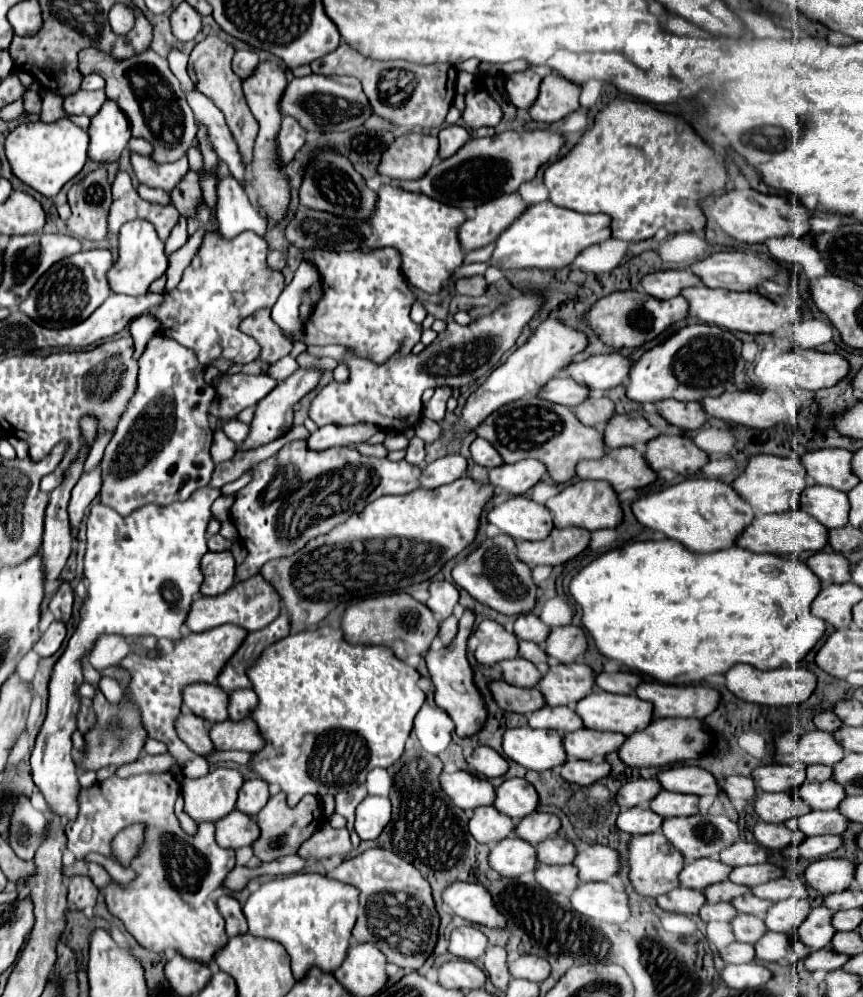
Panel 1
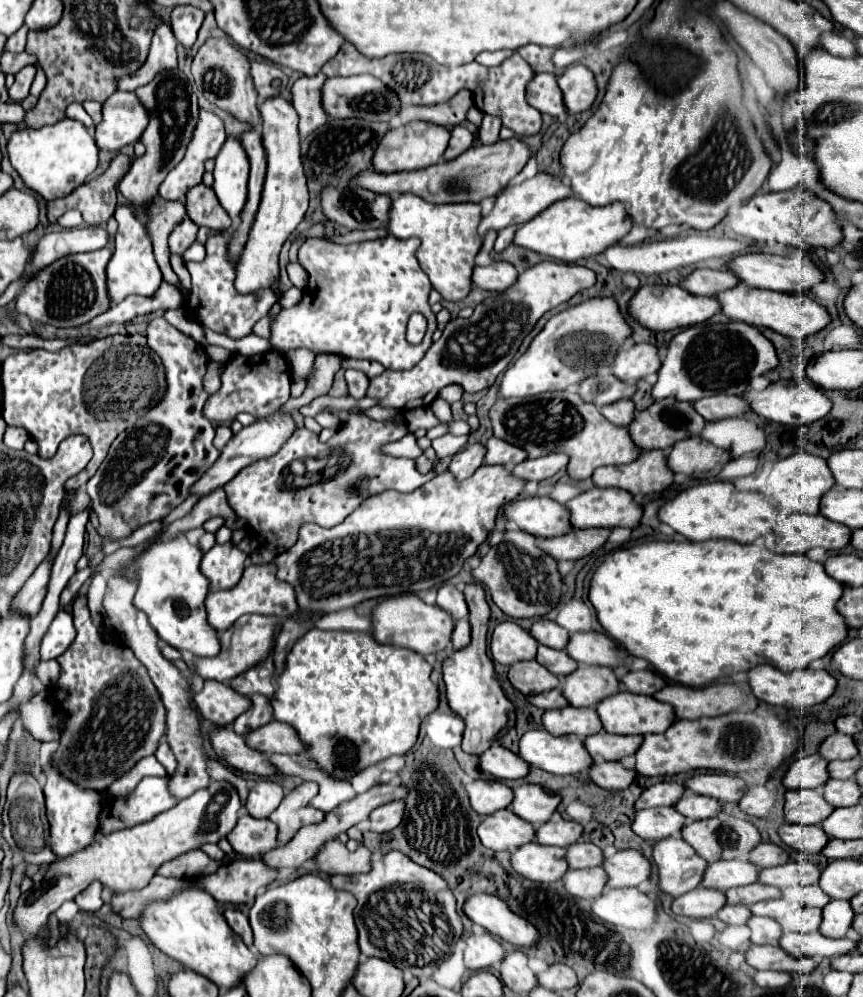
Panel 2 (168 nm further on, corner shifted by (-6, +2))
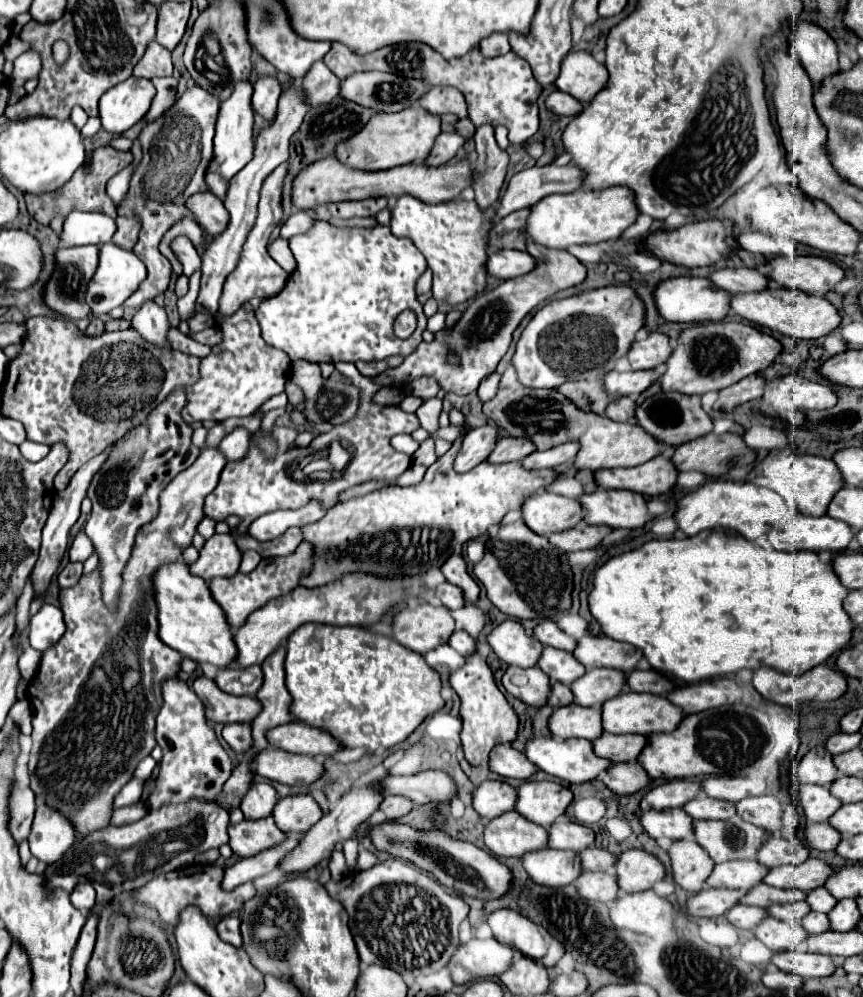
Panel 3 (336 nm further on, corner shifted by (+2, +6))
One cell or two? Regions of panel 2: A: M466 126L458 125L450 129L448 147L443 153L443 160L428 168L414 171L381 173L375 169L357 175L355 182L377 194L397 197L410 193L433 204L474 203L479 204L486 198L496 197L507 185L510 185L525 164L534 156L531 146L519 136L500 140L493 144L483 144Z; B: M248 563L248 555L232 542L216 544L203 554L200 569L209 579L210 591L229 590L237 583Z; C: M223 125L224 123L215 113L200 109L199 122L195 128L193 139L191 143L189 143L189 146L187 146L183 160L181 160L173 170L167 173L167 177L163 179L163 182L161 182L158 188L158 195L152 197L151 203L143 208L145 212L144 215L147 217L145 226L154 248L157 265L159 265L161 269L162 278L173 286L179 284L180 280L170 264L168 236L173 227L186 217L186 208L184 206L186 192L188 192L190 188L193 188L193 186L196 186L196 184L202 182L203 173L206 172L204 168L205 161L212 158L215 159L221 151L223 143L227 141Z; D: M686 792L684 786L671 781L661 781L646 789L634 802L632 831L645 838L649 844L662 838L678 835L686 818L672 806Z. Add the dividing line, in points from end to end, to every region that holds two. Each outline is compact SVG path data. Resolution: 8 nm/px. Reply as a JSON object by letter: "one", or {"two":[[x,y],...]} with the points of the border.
{"A":{"two":[[476,137],[466,150],[451,159],[443,160]]},"B":"one","C":{"two":[[158,195],[167,199],[178,199],[183,203]]},"D":{"two":[[671,807],[669,805],[661,805],[634,811]]}}

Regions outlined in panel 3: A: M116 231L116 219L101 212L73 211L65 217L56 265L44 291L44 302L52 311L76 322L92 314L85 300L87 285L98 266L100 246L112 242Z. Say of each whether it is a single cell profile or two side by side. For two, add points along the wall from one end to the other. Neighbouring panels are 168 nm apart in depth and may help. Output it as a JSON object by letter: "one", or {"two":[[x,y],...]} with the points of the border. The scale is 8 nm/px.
{"A":{"two":[[60,247],[83,244],[95,244],[99,247]]}}

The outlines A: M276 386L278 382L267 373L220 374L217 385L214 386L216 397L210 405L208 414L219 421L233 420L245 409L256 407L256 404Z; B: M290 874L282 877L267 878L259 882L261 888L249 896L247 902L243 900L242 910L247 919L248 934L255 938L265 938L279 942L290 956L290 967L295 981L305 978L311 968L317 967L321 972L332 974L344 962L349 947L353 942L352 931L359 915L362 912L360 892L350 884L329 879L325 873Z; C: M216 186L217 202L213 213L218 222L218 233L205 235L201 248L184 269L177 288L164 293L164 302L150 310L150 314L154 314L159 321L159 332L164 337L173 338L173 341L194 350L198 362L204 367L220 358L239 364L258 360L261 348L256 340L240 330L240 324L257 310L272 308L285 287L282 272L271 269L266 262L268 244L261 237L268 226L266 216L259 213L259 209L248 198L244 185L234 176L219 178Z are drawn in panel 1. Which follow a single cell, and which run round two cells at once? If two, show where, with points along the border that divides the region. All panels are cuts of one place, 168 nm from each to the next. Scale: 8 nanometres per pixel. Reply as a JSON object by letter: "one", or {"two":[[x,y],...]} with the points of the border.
{"A":"one","B":"one","C":{"two":[[217,234],[230,238],[236,236],[241,231],[251,230],[260,236]]}}

